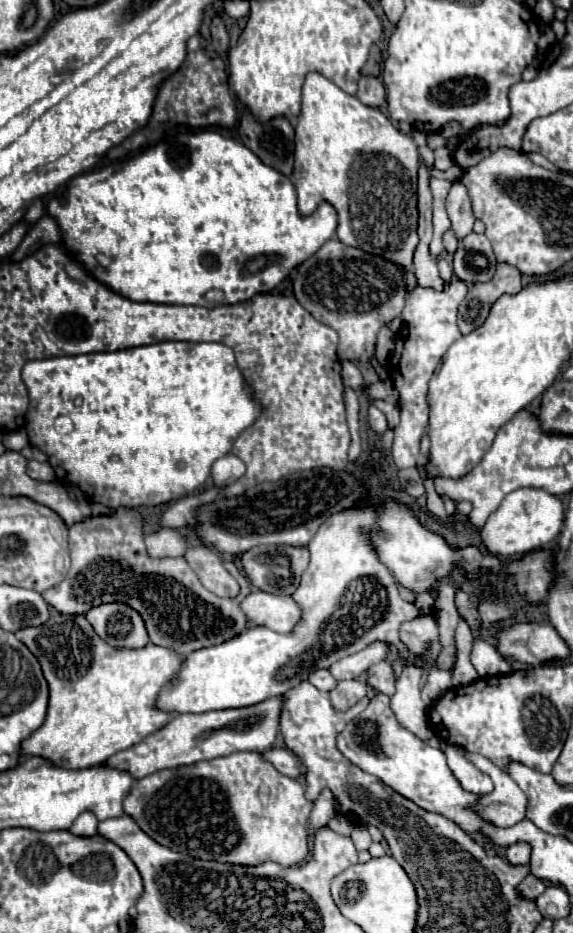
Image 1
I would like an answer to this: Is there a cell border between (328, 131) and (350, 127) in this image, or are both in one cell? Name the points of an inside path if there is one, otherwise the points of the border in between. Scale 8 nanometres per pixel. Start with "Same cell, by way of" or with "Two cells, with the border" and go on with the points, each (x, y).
Same cell, by way of (349, 128)

